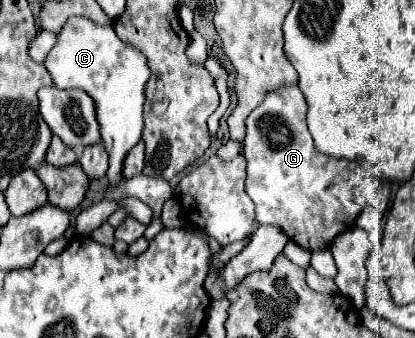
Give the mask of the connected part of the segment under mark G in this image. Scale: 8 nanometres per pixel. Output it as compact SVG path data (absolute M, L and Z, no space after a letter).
M296 84L270 90L260 108L254 108L246 118L244 158L248 162L246 192L256 204L256 220L282 228L290 240L306 250L328 248L366 206L360 192L362 166L316 152L306 124L306 100Z

